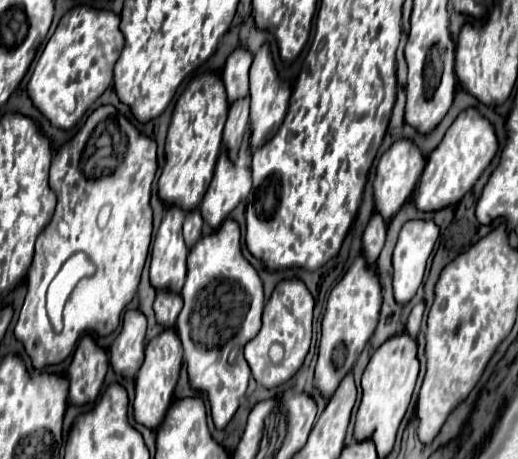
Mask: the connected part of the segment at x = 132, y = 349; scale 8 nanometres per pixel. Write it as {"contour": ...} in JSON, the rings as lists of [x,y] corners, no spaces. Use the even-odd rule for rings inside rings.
{"contour":[[[127,311],[123,319],[123,329],[109,349],[109,361],[115,373],[135,379],[145,351],[145,329],[147,319],[141,311]]]}

